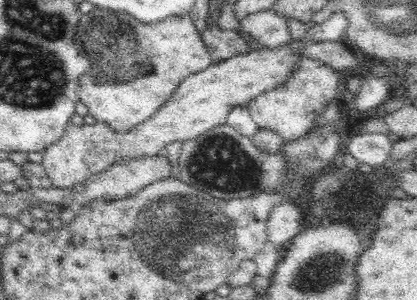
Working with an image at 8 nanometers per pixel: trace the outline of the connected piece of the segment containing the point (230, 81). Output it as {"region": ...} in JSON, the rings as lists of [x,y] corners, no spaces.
{"region":[[[288,42],[280,47],[258,48],[248,53],[233,55],[209,65],[205,70],[187,75],[146,121],[128,131],[116,132],[104,122],[77,126],[70,123],[63,136],[42,152],[42,167],[54,187],[69,190],[72,186],[96,175],[118,161],[132,161],[154,157],[172,141],[188,141],[205,131],[226,124],[233,107],[247,107],[257,95],[284,85],[300,57]]]}

